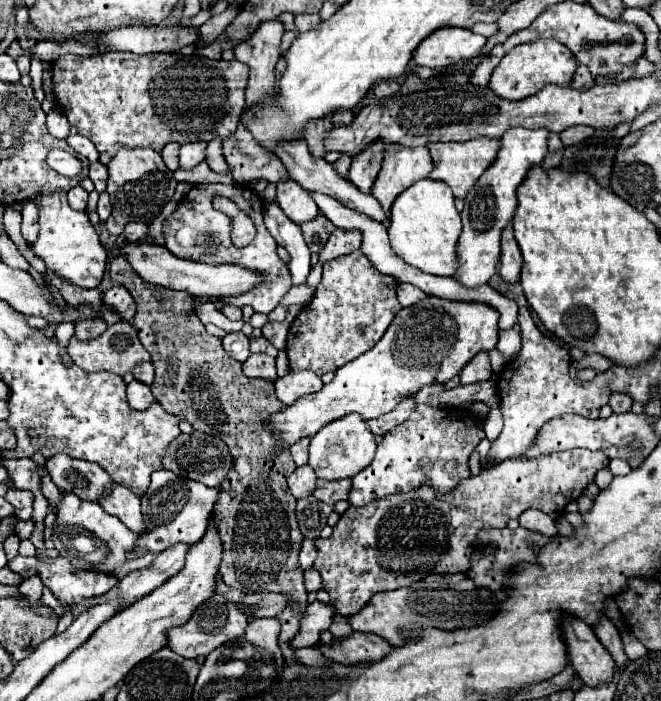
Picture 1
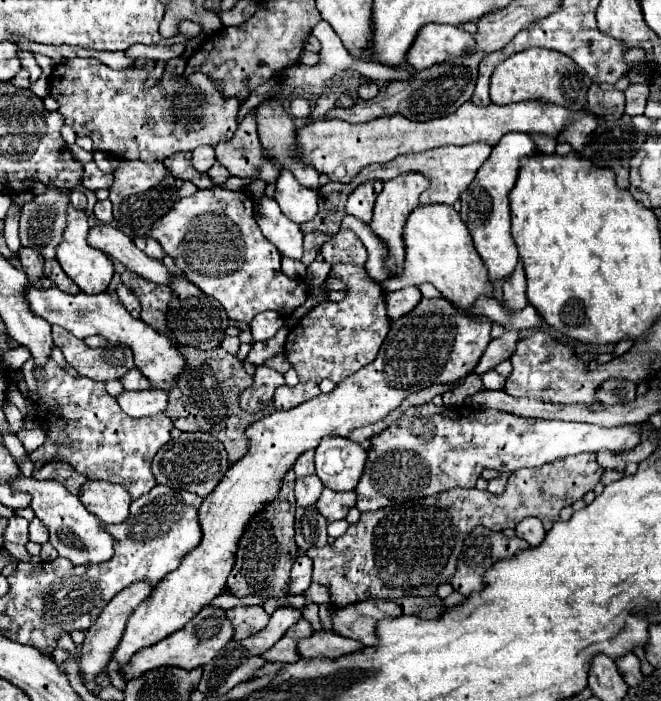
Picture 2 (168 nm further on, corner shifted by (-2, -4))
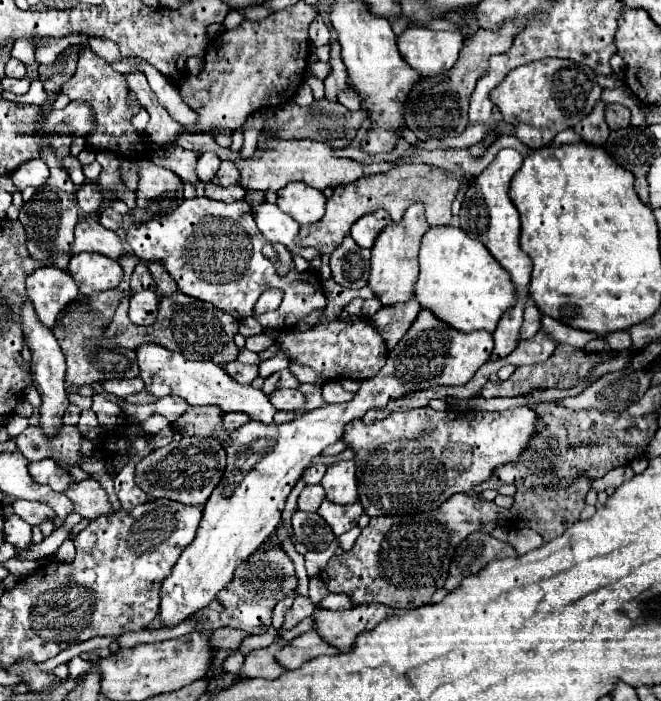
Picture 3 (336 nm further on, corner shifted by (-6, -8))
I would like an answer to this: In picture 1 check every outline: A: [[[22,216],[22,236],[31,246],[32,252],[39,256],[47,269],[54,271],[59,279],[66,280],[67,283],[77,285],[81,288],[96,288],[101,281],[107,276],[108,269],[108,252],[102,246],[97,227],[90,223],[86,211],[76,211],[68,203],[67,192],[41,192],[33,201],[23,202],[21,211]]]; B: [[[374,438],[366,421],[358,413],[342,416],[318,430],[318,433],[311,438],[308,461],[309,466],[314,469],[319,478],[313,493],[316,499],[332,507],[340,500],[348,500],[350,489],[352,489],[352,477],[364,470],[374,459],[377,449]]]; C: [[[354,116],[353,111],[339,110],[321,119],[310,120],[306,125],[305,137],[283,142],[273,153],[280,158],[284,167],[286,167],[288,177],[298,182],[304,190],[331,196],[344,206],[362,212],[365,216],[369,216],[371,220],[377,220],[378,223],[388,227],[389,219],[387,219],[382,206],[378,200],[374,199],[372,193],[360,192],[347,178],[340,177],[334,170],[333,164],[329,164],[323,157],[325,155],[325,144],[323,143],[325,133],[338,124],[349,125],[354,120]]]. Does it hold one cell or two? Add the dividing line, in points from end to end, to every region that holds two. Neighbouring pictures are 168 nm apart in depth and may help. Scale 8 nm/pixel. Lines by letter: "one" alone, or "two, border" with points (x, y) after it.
A: two, border (32, 203), (35, 203), (38, 209), (38, 235), (31, 245)
B: two, border (319, 479), (341, 479), (343, 477), (350, 479)
C: two, border (305, 137), (304, 139), (309, 150), (315, 156), (322, 157)

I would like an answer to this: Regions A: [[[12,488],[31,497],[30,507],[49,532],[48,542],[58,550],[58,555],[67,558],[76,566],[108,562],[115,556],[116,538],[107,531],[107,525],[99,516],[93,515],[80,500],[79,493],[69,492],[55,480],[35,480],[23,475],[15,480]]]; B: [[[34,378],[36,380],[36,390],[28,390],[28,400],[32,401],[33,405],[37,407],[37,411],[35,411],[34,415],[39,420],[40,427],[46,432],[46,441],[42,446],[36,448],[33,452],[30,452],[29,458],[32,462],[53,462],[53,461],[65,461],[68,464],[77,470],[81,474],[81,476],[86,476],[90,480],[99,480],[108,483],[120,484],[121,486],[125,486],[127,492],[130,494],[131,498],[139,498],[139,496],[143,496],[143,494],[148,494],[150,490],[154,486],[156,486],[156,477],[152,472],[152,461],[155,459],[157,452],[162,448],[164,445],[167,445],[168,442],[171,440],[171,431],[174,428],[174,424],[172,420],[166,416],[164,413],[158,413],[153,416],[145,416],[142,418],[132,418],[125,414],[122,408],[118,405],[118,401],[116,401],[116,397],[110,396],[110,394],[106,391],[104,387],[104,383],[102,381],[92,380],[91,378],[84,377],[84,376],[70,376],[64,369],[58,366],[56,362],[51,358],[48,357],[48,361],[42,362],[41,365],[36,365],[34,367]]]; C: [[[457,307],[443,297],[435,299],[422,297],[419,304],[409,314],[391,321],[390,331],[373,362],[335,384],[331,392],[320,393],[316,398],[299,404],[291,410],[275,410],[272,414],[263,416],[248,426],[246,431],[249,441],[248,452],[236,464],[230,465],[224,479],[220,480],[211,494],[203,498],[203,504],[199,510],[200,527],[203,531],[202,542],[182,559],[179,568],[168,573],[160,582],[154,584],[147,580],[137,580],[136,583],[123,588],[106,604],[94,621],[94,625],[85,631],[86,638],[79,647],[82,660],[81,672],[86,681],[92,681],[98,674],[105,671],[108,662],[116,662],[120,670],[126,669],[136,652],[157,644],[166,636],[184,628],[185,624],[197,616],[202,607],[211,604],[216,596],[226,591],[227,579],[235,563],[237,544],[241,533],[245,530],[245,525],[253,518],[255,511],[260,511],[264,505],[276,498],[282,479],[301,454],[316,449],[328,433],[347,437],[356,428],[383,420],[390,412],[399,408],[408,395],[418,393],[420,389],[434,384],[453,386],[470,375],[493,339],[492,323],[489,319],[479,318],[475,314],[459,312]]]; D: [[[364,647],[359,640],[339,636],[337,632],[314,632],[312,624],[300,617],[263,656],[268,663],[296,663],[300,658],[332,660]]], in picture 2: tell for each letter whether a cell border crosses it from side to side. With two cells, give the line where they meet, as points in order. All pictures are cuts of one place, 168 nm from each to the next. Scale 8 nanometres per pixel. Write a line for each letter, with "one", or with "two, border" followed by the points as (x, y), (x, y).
A: one
B: one
C: two, border (156, 584), (150, 595), (127, 618), (122, 634), (108, 658), (109, 661)
D: two, border (314, 632), (304, 637), (297, 644), (297, 651), (301, 657)

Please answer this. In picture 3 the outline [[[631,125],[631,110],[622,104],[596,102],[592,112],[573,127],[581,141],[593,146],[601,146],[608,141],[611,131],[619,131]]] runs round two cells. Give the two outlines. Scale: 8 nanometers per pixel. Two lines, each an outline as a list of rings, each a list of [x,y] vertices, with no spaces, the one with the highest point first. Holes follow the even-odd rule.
[[[602,99],[598,100],[592,112],[573,127],[581,141],[601,147],[608,141],[611,131],[605,119],[605,109],[607,109],[605,102]]]
[[[607,104],[605,119],[610,131],[619,131],[631,125],[631,110],[622,104]]]

